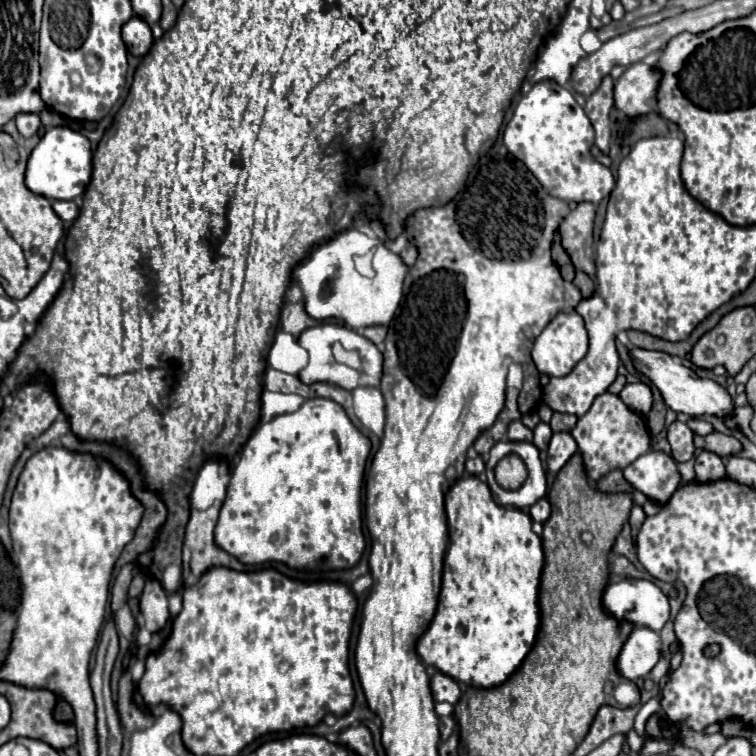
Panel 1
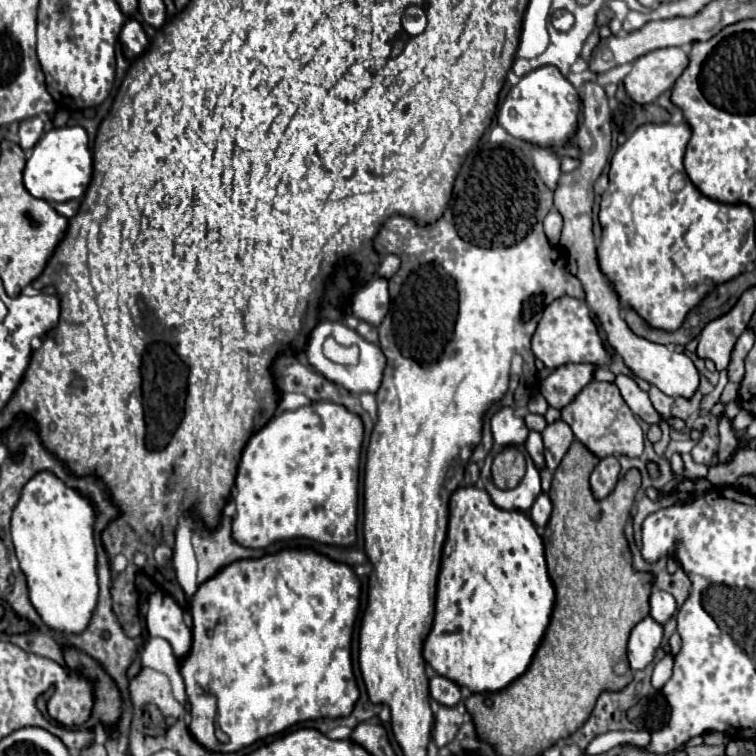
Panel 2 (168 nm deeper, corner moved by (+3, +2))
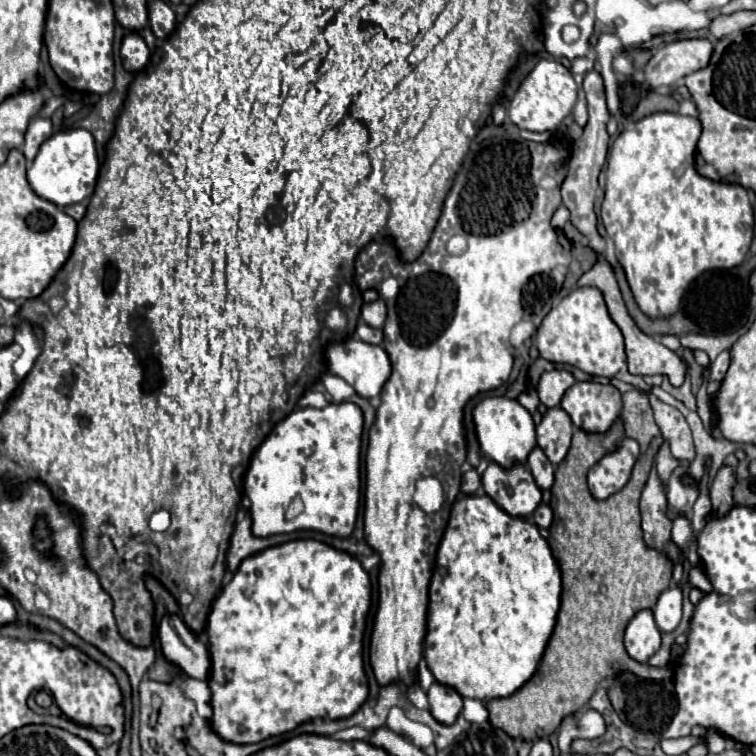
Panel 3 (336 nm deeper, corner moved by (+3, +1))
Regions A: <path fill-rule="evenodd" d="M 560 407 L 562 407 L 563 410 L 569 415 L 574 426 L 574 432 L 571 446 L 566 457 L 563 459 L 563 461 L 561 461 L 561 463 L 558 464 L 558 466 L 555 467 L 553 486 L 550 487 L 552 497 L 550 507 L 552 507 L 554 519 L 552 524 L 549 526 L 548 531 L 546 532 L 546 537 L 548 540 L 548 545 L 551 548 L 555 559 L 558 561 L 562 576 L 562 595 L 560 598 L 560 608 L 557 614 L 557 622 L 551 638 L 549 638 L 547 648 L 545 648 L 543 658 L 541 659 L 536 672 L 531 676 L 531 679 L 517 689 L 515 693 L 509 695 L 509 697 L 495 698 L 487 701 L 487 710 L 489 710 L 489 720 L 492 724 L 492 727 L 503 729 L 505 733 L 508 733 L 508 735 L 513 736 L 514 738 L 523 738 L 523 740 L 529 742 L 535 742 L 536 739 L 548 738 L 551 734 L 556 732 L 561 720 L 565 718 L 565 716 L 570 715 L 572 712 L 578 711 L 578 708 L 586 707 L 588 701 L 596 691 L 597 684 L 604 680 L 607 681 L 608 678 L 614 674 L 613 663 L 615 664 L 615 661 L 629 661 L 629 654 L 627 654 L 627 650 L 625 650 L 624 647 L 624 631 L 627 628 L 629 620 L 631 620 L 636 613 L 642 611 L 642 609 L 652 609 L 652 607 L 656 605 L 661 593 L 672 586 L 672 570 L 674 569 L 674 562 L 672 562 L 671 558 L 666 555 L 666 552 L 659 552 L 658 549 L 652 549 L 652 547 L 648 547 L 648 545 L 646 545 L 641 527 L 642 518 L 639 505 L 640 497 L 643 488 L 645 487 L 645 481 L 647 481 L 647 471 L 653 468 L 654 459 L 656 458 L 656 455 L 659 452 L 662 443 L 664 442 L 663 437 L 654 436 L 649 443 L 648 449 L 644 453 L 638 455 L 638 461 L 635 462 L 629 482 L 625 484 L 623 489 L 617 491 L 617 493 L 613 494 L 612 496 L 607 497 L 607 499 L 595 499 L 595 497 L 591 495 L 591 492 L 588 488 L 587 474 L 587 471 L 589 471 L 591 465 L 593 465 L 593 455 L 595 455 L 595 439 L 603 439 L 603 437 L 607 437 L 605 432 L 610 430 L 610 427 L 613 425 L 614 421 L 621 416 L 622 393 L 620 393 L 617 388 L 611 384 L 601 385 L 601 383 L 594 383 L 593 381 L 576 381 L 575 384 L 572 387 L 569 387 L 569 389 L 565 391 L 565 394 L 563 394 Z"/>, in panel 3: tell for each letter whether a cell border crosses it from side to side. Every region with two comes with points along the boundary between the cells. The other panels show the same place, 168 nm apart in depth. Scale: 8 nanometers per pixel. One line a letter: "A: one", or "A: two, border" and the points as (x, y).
A: two, border (574, 428), (578, 427), (589, 432), (604, 433)

